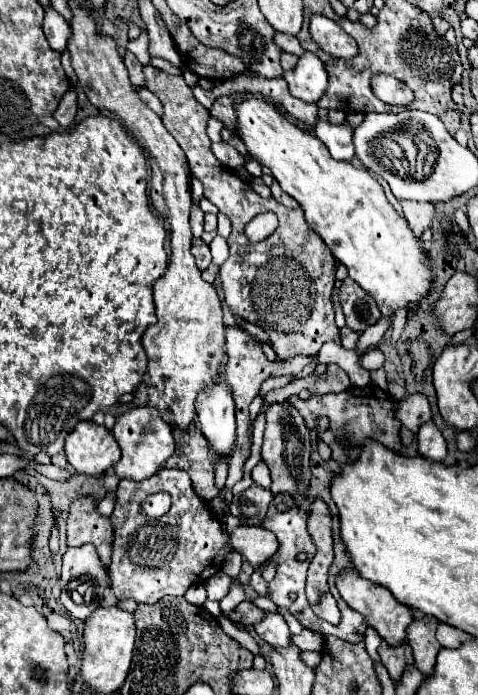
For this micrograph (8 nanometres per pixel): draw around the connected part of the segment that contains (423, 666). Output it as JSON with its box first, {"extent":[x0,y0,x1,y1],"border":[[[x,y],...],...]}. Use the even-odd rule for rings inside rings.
{"extent":[408,616,442,676],"border":[[[426,616],[422,620],[414,620],[408,626],[408,644],[414,650],[416,668],[424,676],[432,676],[436,656],[438,656],[438,652],[442,648],[438,644],[438,640],[436,640],[436,626],[438,626],[438,620],[430,618],[430,616]]]}

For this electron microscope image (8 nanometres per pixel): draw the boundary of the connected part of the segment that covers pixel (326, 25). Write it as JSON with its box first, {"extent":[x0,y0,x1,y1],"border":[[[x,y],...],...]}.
{"extent":[310,16,358,58],"border":[[[312,16],[310,34],[314,42],[334,58],[352,58],[358,52],[356,40],[326,16]]]}

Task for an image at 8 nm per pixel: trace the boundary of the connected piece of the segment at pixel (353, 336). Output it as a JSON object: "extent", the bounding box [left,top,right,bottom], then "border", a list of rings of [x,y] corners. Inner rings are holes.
{"extent":[340,326,360,350],"border":[[[348,326],[340,328],[340,336],[342,336],[342,346],[348,348],[348,350],[356,348],[358,338],[360,338],[360,334],[358,334],[358,332],[352,332],[352,328],[348,328]]]}

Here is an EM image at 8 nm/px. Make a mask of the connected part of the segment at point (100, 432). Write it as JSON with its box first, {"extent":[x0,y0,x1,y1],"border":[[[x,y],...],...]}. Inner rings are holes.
{"extent":[64,422,120,476],"border":[[[78,422],[64,448],[68,462],[78,474],[100,476],[120,460],[114,436],[96,422]]]}

